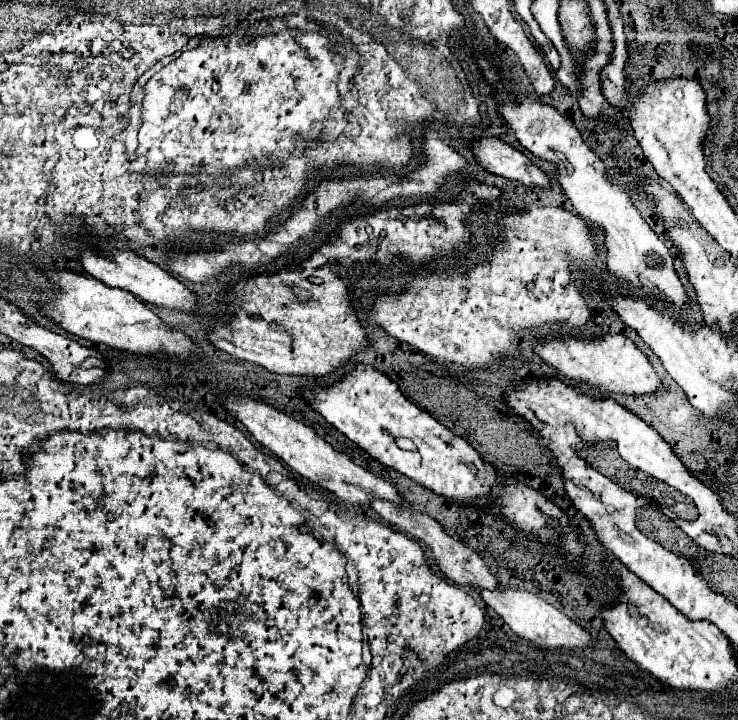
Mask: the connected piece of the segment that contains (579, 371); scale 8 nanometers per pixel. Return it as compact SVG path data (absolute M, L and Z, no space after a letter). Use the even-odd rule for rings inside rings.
M607 334L597 340L553 340L545 344L535 344L535 352L563 376L579 382L583 380L599 396L645 396L655 394L659 388L659 376L651 366L649 358L633 344L631 338L623 334Z

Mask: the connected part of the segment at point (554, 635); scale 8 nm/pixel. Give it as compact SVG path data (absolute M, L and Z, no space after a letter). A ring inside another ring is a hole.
M505 588L505 590L493 590L493 592L481 590L481 596L487 602L487 606L491 606L509 624L509 628L517 636L537 644L539 648L583 650L593 644L593 638L585 628L581 628L575 620L567 618L561 610L553 608L543 598L539 598L527 590L517 590L517 588Z

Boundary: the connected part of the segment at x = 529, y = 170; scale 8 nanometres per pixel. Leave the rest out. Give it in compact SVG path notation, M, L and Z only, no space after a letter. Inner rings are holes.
M481 138L473 144L473 154L479 166L487 172L499 174L509 180L523 182L525 186L549 188L549 174L537 168L523 152L511 148L497 138Z

